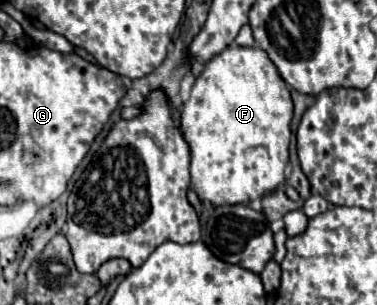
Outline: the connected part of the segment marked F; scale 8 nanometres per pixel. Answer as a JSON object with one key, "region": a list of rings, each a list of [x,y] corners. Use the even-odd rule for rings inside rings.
{"region":[[[231,43],[223,53],[211,57],[195,79],[191,97],[181,113],[181,131],[191,149],[191,181],[199,199],[207,199],[213,205],[235,205],[275,191],[277,185],[285,181],[285,167],[289,163],[287,147],[291,137],[291,117],[293,103],[289,87],[263,49]]]}

